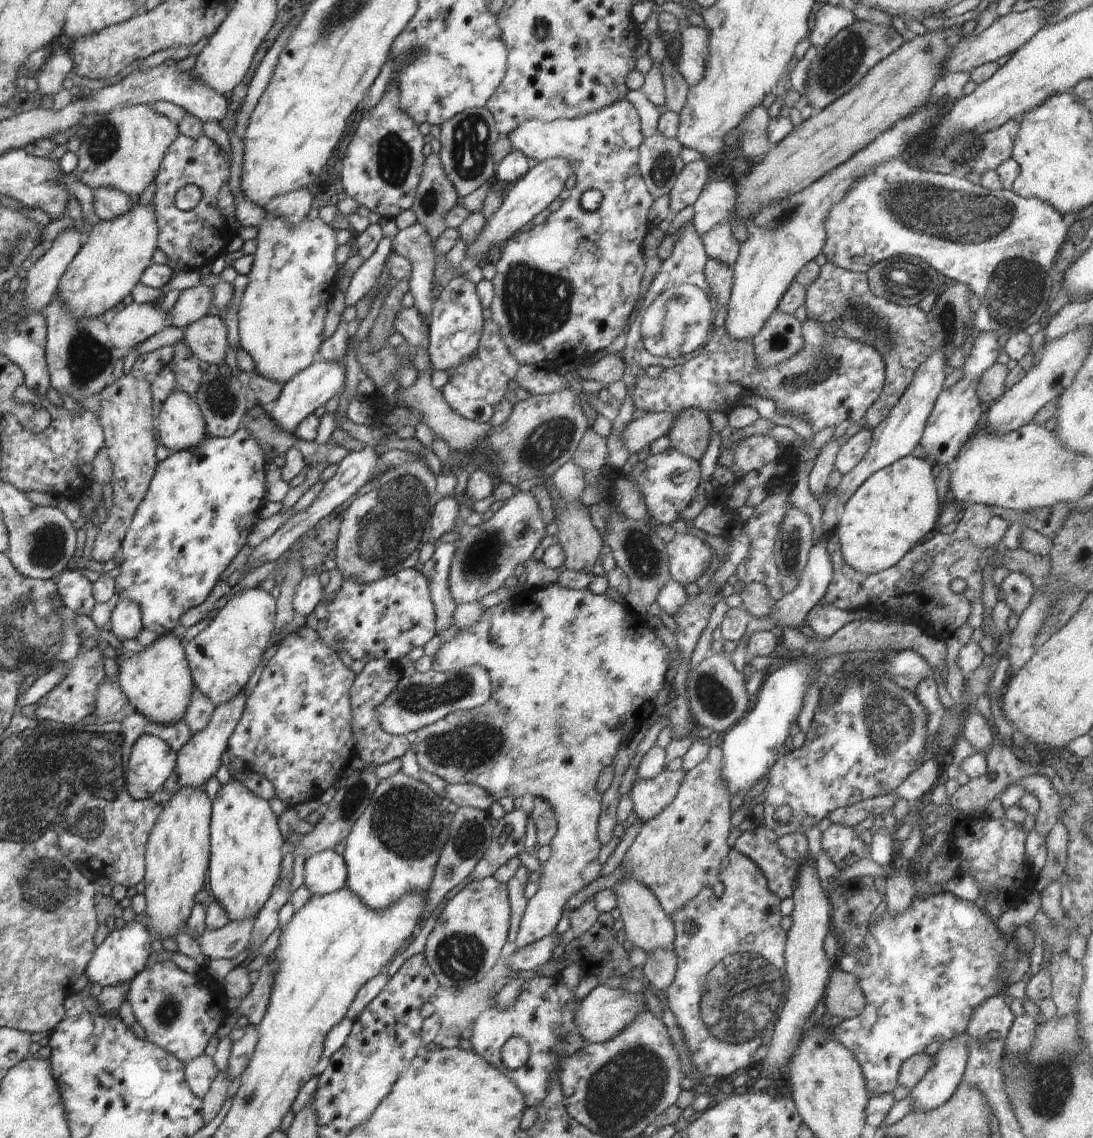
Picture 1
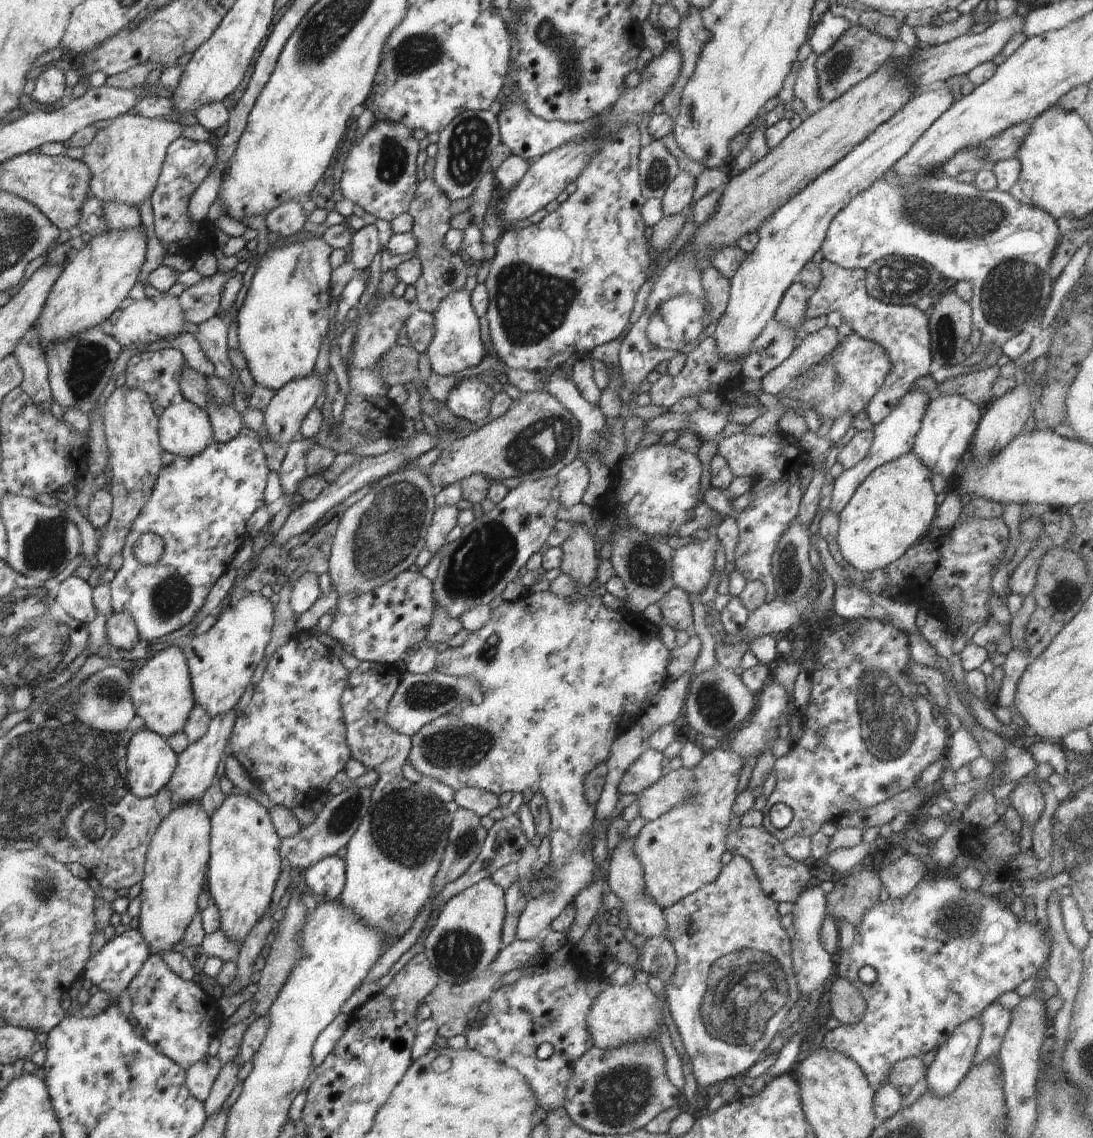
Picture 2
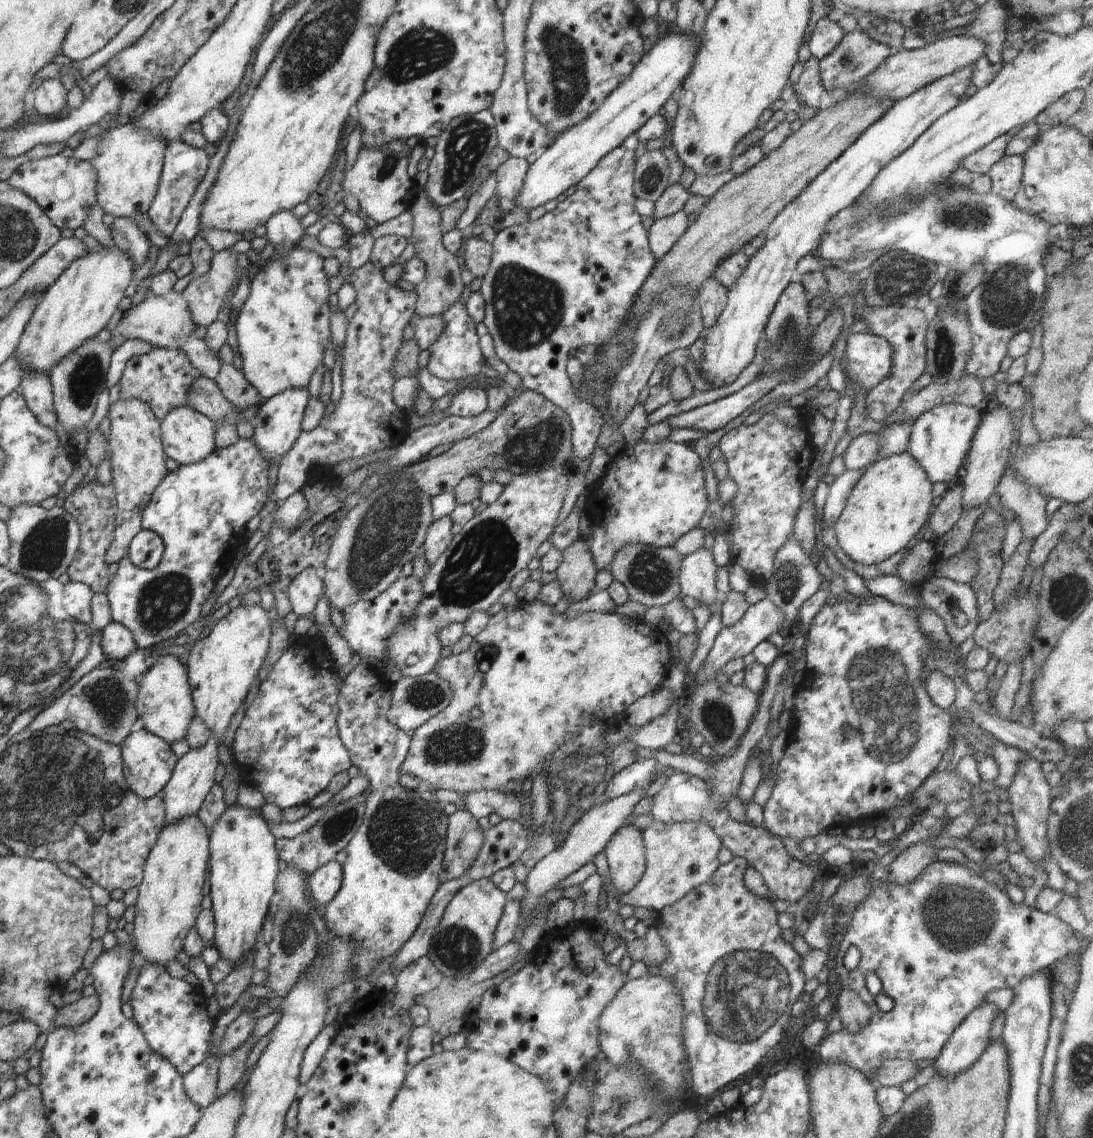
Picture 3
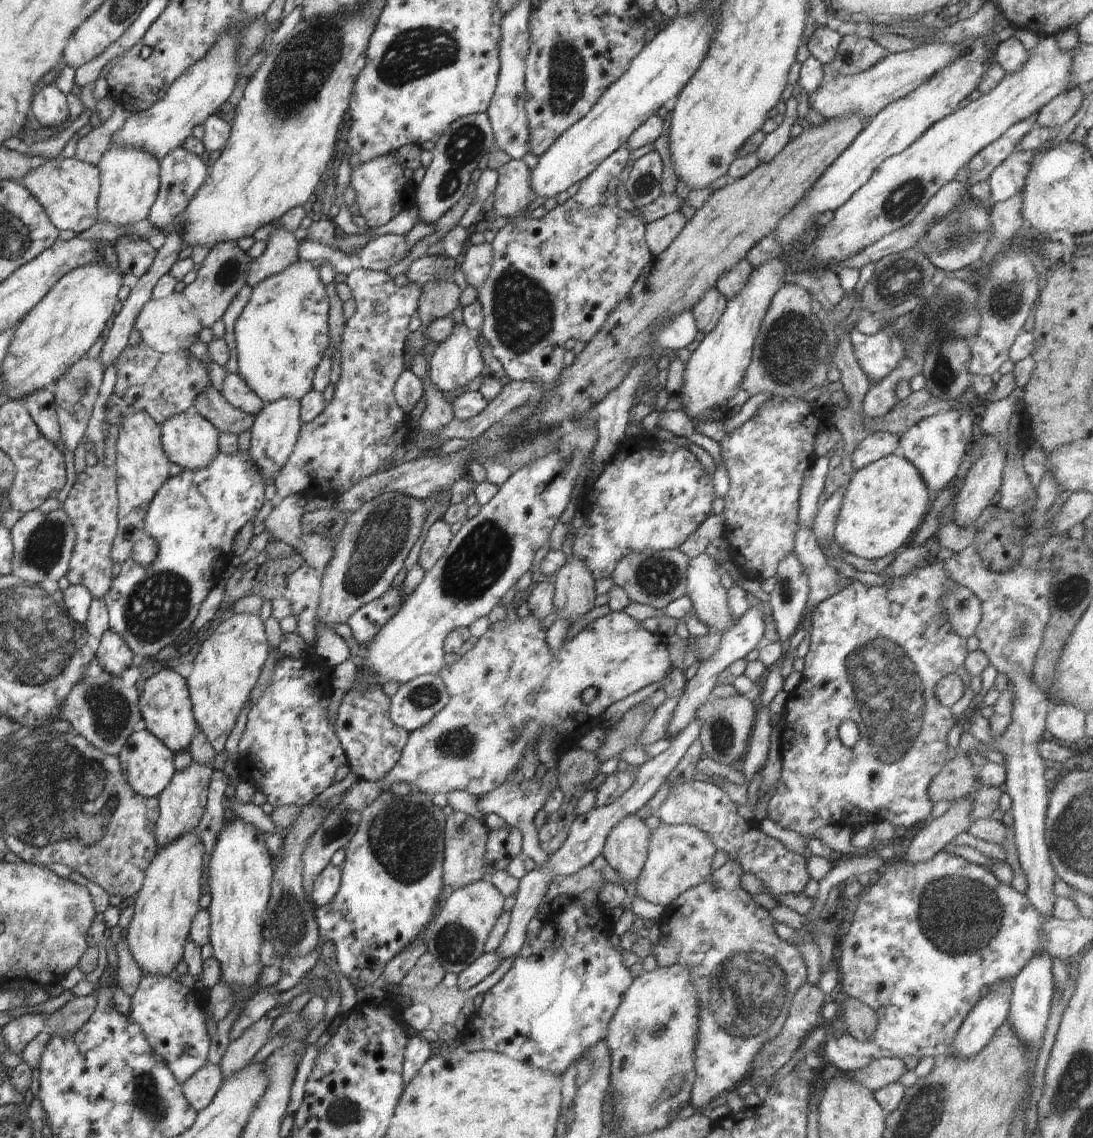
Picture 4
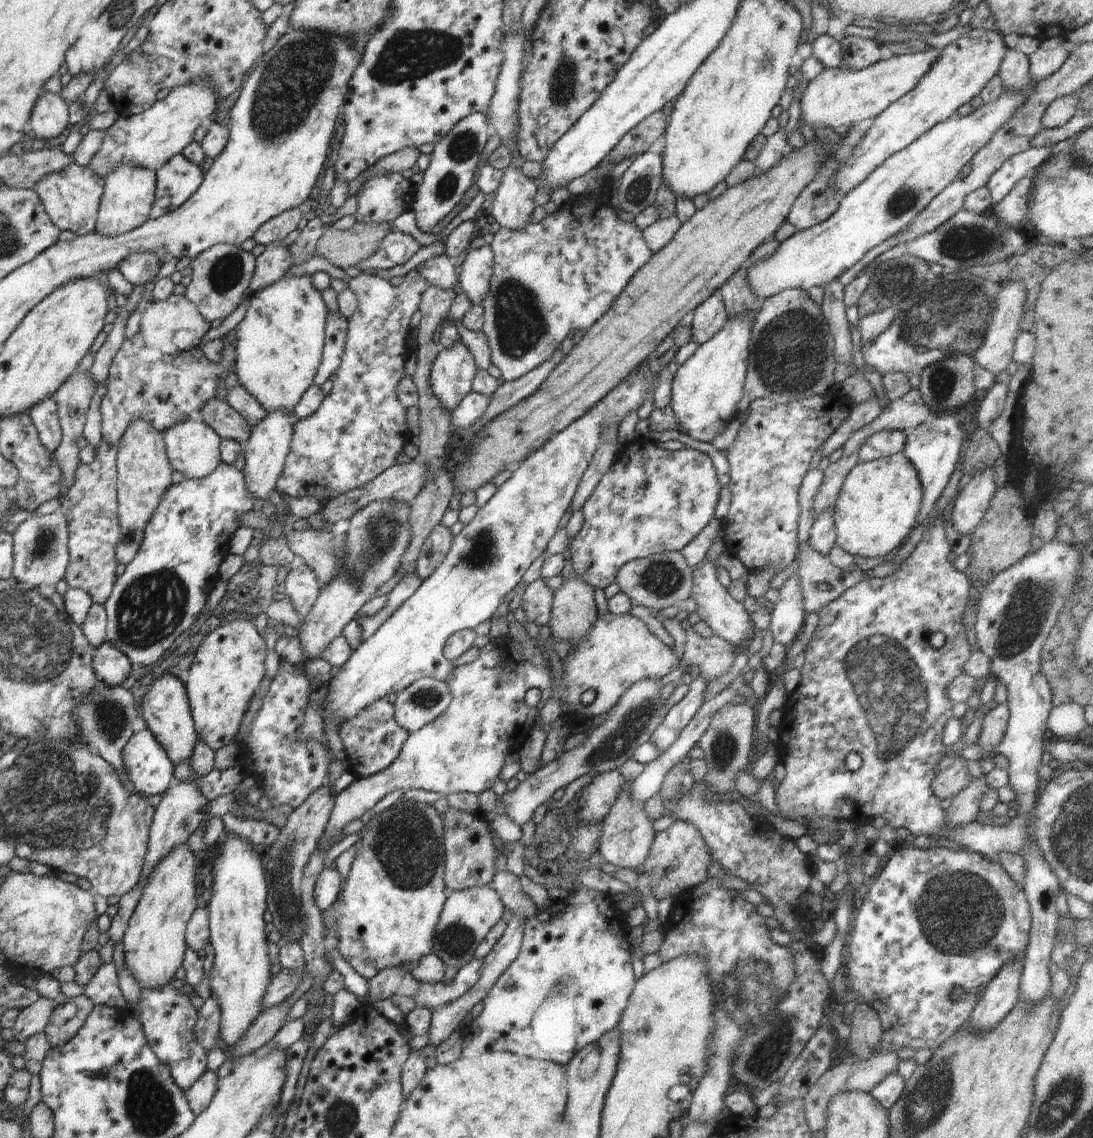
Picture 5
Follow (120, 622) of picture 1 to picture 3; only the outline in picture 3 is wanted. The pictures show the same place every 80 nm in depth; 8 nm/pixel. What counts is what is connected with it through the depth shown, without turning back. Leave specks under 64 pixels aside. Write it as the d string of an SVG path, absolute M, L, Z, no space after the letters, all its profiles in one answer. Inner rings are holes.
M113 621L102 630L101 645L104 656L114 667L116 662L124 661L126 656L134 654L137 650L132 632L126 626Z

